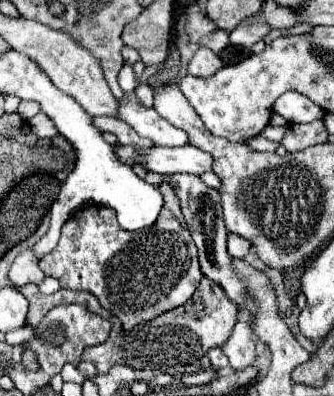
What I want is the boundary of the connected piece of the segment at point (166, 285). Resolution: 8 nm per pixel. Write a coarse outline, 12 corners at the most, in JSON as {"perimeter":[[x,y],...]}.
{"perimeter":[[168,183],[148,229],[88,205],[38,263],[132,331],[192,297],[196,245]]}

